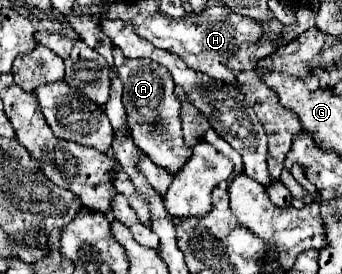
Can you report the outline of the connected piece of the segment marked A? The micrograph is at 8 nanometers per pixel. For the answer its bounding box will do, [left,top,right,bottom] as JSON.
[113,48,193,176]

